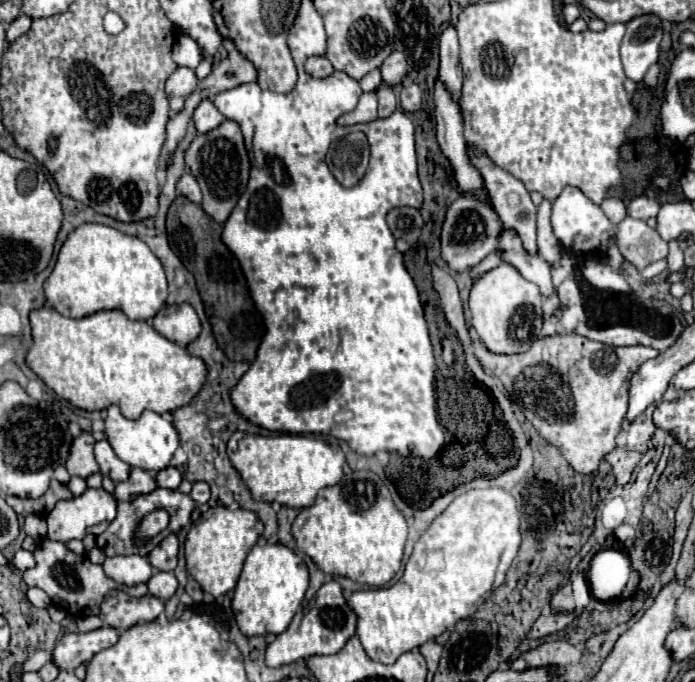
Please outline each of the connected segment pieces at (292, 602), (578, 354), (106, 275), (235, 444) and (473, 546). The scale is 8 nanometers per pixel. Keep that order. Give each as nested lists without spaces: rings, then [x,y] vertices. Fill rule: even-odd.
[[[256,544],[240,572],[232,596],[232,612],[244,636],[280,634],[292,622],[308,588],[308,570],[300,556],[282,544]]]
[[[470,334],[474,356],[478,358],[482,368],[488,368],[508,392],[508,398],[524,410],[524,416],[532,422],[538,434],[552,446],[556,446],[568,464],[580,474],[592,474],[600,460],[616,448],[616,434],[622,430],[622,422],[628,408],[628,384],[632,374],[650,358],[658,356],[658,350],[648,346],[628,346],[628,348],[612,348],[602,346],[600,342],[588,340],[578,334],[556,334],[538,338],[528,352],[512,354],[512,356],[498,356],[488,352],[478,336]]]
[[[82,224],[62,244],[56,266],[44,282],[44,292],[48,304],[66,318],[84,318],[100,310],[122,310],[130,320],[150,320],[164,306],[168,284],[160,260],[142,240],[104,224]]]
[[[234,432],[228,440],[228,458],[232,466],[238,470],[242,480],[246,482],[250,494],[254,500],[264,502],[278,502],[288,508],[308,508],[314,504],[314,498],[320,488],[334,486],[342,478],[344,468],[344,452],[334,446],[334,450],[320,438],[312,436],[300,436],[300,434],[276,434],[276,436],[254,436],[246,432]]]
[[[468,490],[458,496],[414,544],[406,570],[396,584],[354,592],[348,598],[358,622],[356,634],[366,654],[374,662],[394,664],[400,654],[454,628],[458,620],[472,618],[492,592],[500,554],[510,536],[520,536],[518,528],[518,508],[506,490]]]

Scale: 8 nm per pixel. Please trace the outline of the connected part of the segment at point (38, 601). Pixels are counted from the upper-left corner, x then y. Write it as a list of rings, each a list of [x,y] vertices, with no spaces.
[[[30,588],[28,590],[28,600],[38,606],[38,608],[48,608],[50,606],[50,600],[48,600],[48,594],[40,588]]]

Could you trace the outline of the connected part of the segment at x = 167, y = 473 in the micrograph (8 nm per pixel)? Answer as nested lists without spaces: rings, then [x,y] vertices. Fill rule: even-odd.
[[[168,466],[168,468],[164,468],[164,470],[160,470],[160,472],[156,474],[156,484],[158,484],[160,488],[170,488],[170,490],[174,490],[174,488],[178,488],[180,482],[182,482],[182,474],[180,474],[178,468],[174,468],[174,466]]]

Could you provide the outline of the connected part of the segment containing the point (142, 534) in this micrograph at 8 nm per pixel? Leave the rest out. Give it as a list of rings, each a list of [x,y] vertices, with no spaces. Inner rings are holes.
[[[160,510],[150,512],[150,514],[142,520],[142,524],[140,524],[140,530],[138,530],[138,540],[142,542],[142,540],[146,540],[146,538],[156,536],[158,532],[162,532],[162,530],[168,526],[168,520],[170,520],[168,512],[160,512]]]

